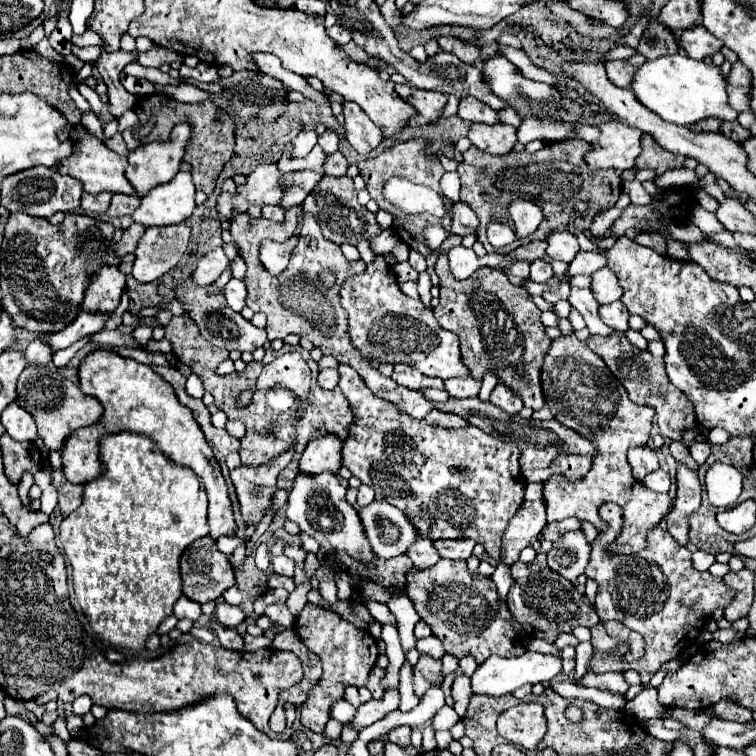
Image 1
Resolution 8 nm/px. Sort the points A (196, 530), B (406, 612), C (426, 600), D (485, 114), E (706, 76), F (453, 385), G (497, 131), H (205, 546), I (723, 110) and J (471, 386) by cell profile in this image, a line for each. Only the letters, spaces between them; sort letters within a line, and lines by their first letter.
A
B
C
D
E I
F J
G
H

